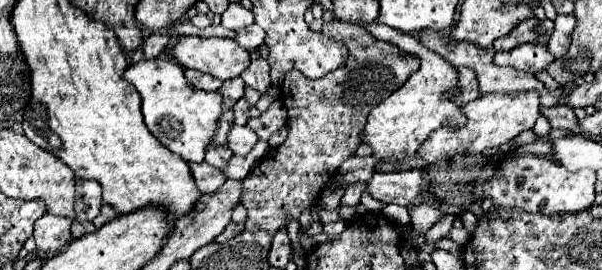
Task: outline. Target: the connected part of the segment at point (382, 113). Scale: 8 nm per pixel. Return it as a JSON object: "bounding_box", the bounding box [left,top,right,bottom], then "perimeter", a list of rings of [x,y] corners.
{"bounding_box":[360,23,466,161],"perimeter":[[[360,23],[360,25],[368,29],[372,35],[376,35],[378,39],[390,41],[390,43],[398,45],[400,49],[408,49],[410,53],[418,53],[418,57],[422,61],[420,69],[398,91],[394,91],[382,105],[376,105],[370,111],[370,117],[366,123],[366,133],[364,133],[364,143],[368,143],[372,147],[376,159],[392,157],[396,161],[402,161],[406,157],[414,157],[414,153],[418,151],[418,145],[422,145],[422,141],[426,141],[432,131],[436,131],[444,125],[454,127],[454,129],[466,125],[466,115],[464,115],[462,107],[450,97],[460,91],[456,67],[452,67],[446,59],[432,53],[428,47],[424,47],[412,35],[394,31],[382,23]]]}

